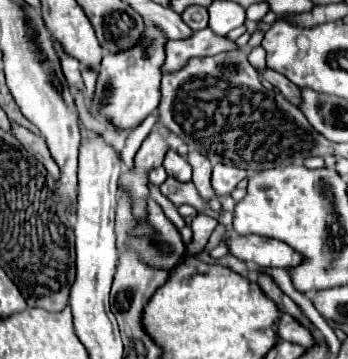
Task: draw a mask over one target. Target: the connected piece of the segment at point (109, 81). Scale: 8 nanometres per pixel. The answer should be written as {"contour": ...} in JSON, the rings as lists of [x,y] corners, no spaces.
{"contour":[[[148,26],[148,30],[146,30],[146,44],[138,44],[138,48],[134,48],[134,52],[118,52],[118,56],[106,54],[102,58],[102,64],[100,64],[100,72],[98,72],[98,82],[96,82],[94,96],[88,100],[90,114],[96,116],[96,118],[106,118],[118,130],[132,130],[148,114],[152,114],[152,110],[160,102],[160,78],[162,76],[160,76],[158,68],[162,66],[162,56],[164,56],[162,44],[164,42],[166,42],[166,38],[162,36],[162,32],[158,32],[158,28],[154,28],[154,26]]]}

